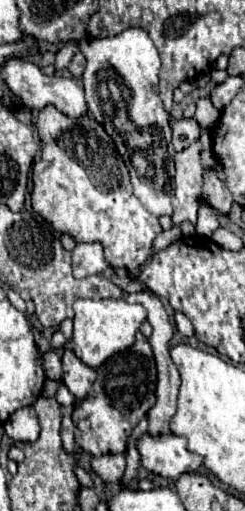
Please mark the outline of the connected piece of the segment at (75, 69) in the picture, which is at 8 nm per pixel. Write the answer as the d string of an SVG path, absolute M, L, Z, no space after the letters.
M75 53L75 57L71 59L71 63L69 63L69 73L75 77L75 79L79 79L81 77L81 73L83 73L83 69L85 69L85 57L81 55L81 53Z

